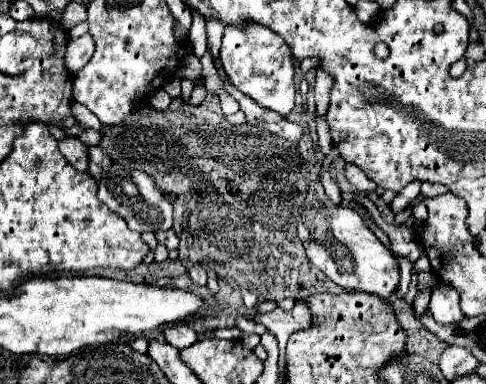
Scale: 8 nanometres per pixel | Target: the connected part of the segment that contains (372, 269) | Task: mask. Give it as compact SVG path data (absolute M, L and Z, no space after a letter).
M318 183L310 185L308 197L300 209L298 237L314 267L346 291L362 291L382 299L396 293L400 283L398 261L392 251L366 227L364 219L356 211L332 203L324 195L324 187Z

